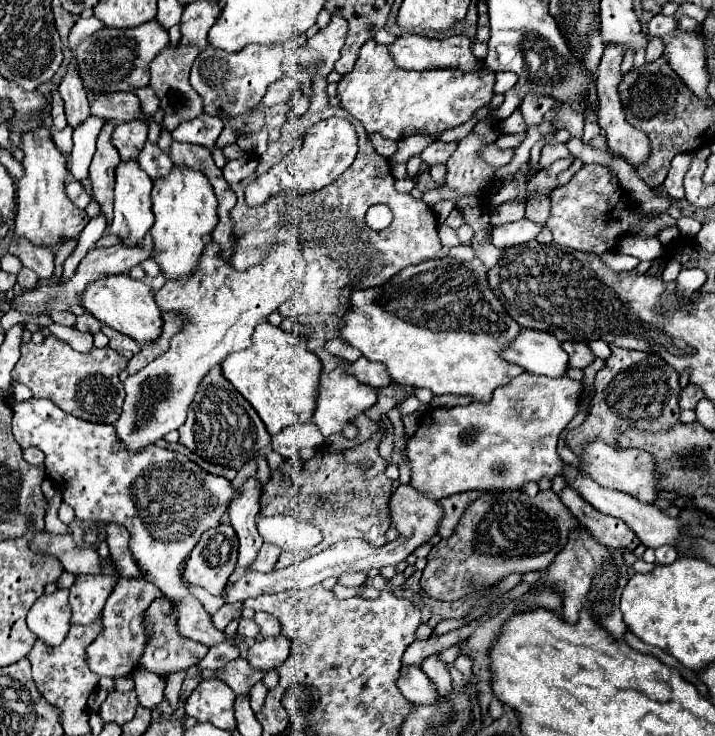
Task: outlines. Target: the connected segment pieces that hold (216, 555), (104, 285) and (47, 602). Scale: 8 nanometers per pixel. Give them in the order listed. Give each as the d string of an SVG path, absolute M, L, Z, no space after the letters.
M231 525L209 529L185 565L185 581L193 587L203 587L211 595L221 595L237 563L237 545L239 541Z
M113 275L107 279L95 281L87 287L81 305L101 323L109 325L119 333L125 333L127 337L135 339L139 345L153 343L161 335L161 323L163 323L161 309L157 309L155 297L145 281L135 281L129 275Z
M57 589L51 595L41 595L27 613L27 627L49 647L61 645L69 631L71 607L67 597L67 589Z

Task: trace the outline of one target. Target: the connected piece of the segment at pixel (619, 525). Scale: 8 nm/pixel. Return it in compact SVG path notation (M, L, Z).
M569 485L563 487L559 497L561 497L563 505L569 507L571 513L581 521L581 525L585 525L593 533L593 537L597 537L597 541L601 541L605 547L625 549L637 557L643 557L645 545L625 525L625 521L609 517L609 515L593 509L593 505L589 505L585 499L581 499L581 495L575 489L569 489Z

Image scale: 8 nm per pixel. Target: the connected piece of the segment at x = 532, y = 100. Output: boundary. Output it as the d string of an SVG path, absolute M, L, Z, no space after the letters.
M527 93L519 109L525 117L525 123L531 127L531 125L537 125L541 121L549 121L555 115L553 107L555 107L555 101L551 97Z

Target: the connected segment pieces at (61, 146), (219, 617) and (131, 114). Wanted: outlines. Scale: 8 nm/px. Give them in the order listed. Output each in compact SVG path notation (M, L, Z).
M67 125L65 129L52 133L52 140L57 148L65 155L69 156L73 147L72 134L73 128Z
M225 603L225 605L213 615L213 625L215 625L217 629L225 629L225 627L235 619L235 613L241 611L241 609L243 609L243 603L233 603L233 605Z
M89 93L91 99L91 115L101 119L111 119L117 123L145 119L139 107L139 99L133 93L105 93L105 97L97 97L97 93Z

